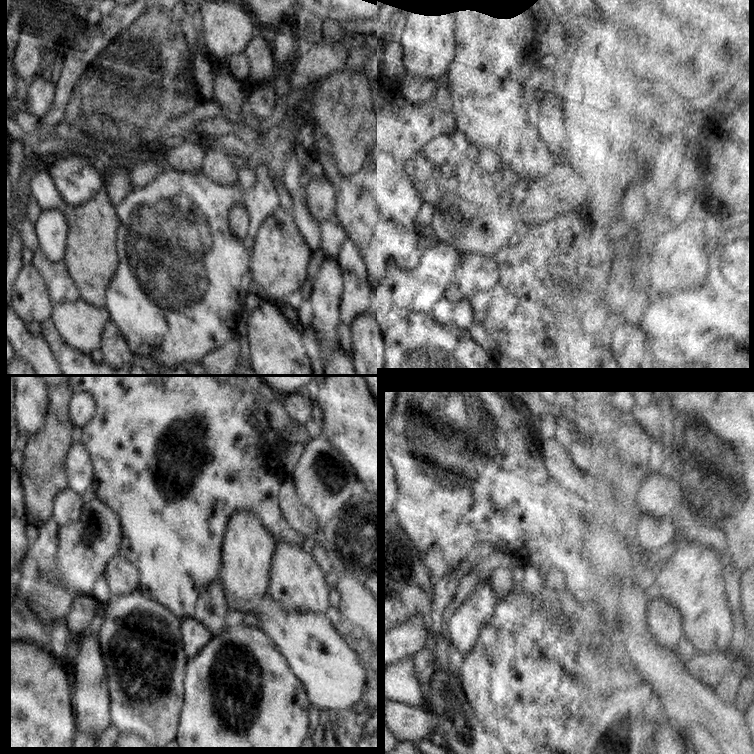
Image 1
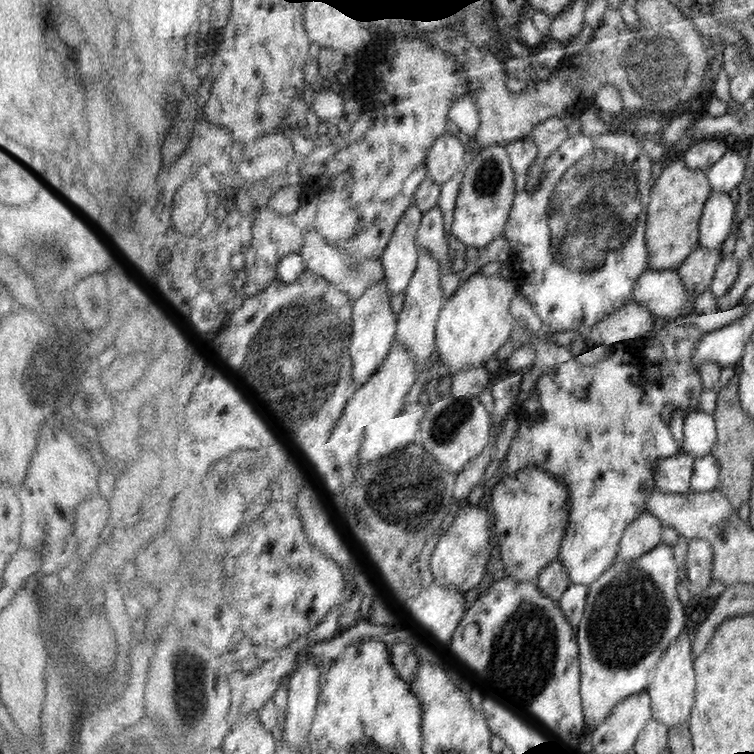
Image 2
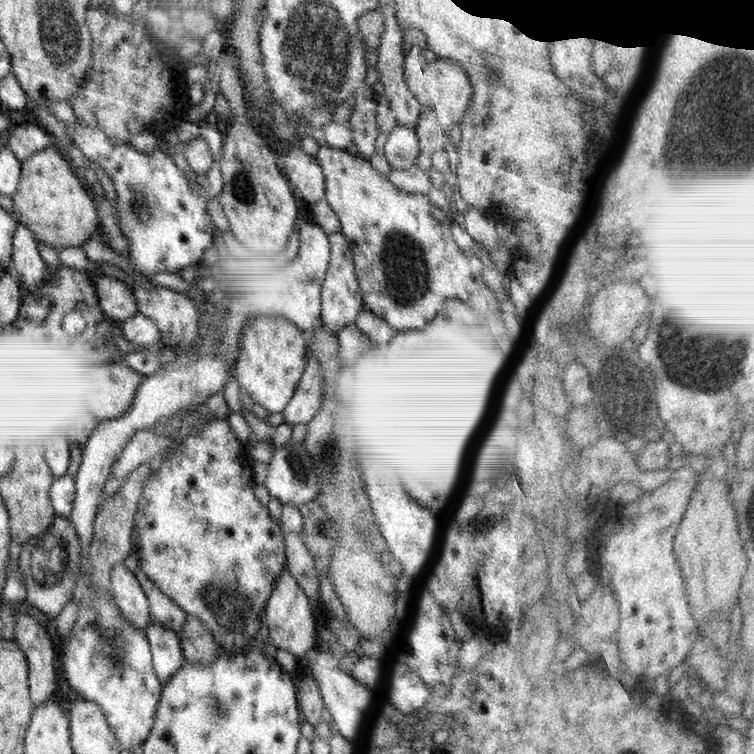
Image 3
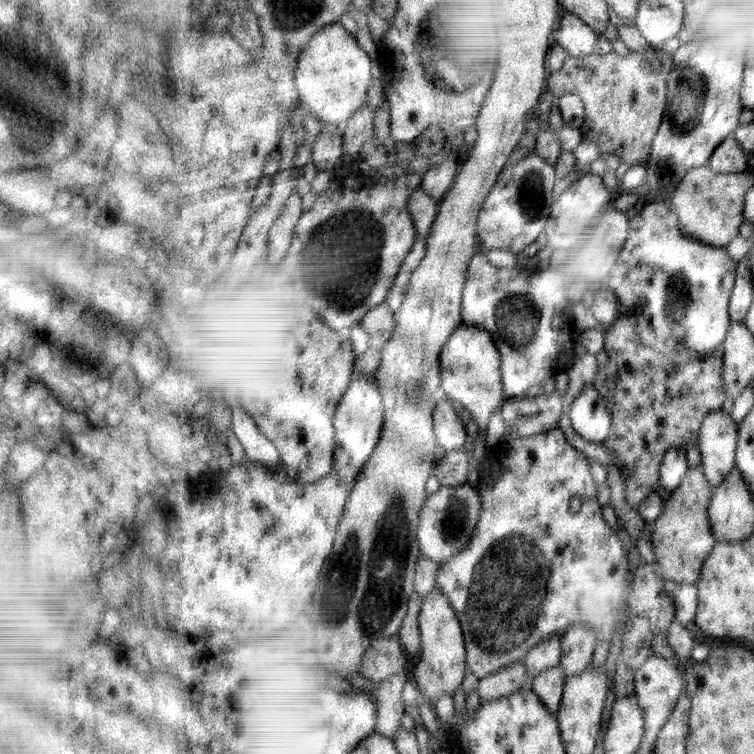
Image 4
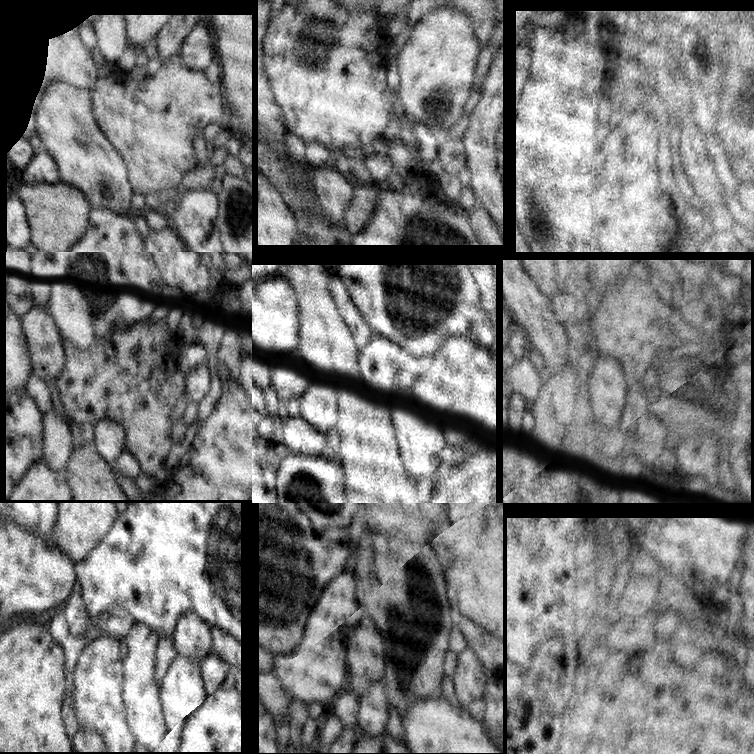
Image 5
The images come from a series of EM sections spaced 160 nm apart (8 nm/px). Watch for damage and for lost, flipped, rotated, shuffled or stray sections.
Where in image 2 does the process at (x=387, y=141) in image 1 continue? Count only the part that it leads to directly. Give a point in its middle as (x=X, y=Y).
(x=368, y=186)

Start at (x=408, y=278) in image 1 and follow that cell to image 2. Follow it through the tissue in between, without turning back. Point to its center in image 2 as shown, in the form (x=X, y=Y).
(x=356, y=278)

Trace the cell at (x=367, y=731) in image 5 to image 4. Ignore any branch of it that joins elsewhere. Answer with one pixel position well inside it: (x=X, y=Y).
(x=390, y=699)

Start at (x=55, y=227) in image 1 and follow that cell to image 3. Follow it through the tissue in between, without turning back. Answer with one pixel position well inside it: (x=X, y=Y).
(x=28, y=270)

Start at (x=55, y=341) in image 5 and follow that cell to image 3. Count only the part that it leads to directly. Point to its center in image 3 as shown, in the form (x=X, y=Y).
(x=6, y=297)

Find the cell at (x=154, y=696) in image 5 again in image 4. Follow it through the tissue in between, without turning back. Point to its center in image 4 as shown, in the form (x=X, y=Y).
(x=624, y=737)

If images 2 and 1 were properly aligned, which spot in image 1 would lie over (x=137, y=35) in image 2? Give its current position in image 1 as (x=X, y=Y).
(x=630, y=105)

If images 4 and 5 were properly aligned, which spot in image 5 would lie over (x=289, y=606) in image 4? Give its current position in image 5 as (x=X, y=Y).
(x=467, y=584)

